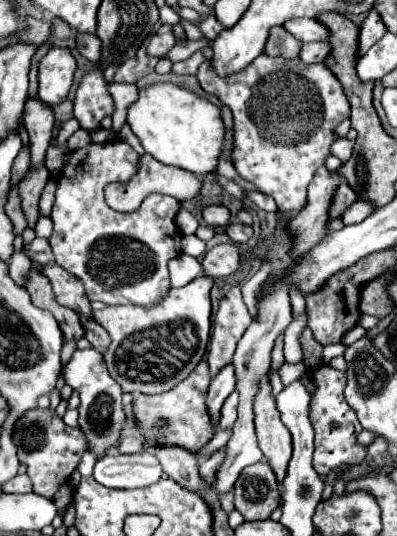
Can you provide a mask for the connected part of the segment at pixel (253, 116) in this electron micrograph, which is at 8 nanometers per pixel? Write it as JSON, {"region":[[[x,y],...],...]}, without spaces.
{"region":[[[262,53],[260,57],[256,57],[246,69],[242,69],[242,71],[238,71],[238,73],[232,73],[232,75],[226,75],[226,77],[218,77],[218,75],[214,73],[212,63],[206,61],[206,63],[200,65],[196,77],[198,77],[198,81],[200,81],[200,85],[202,85],[202,89],[204,89],[206,93],[216,95],[224,105],[228,105],[228,107],[232,109],[232,115],[234,115],[234,151],[232,151],[232,159],[234,159],[236,171],[238,171],[246,181],[254,183],[254,185],[258,187],[258,191],[262,191],[262,193],[274,197],[274,201],[276,201],[276,205],[278,205],[280,211],[300,211],[300,209],[304,209],[304,207],[306,207],[308,183],[312,181],[316,169],[318,169],[320,165],[324,165],[326,155],[330,153],[330,145],[336,141],[336,135],[332,133],[332,129],[334,129],[340,121],[344,121],[344,119],[350,117],[350,101],[348,101],[348,97],[346,97],[346,93],[344,93],[344,89],[342,89],[342,83],[338,81],[338,77],[334,77],[334,73],[330,73],[330,69],[328,69],[326,63],[306,65],[306,63],[300,61],[300,59],[270,57],[270,55],[266,55],[266,53]]]}

